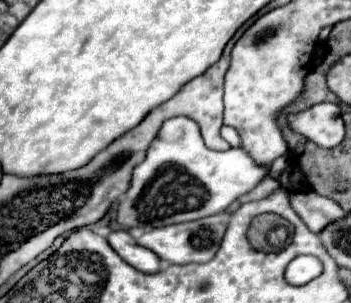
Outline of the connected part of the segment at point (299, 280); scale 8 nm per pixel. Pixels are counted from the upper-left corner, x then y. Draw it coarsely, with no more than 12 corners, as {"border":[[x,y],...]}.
{"border":[[298,256],[286,268],[286,282],[300,286],[322,274],[314,256]]}

